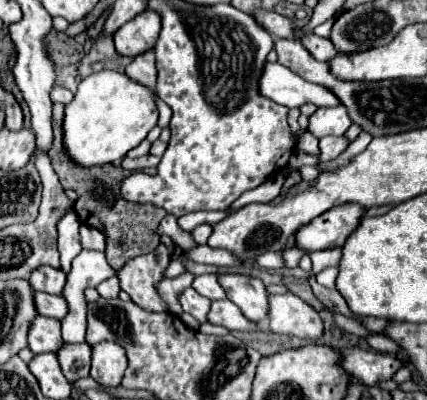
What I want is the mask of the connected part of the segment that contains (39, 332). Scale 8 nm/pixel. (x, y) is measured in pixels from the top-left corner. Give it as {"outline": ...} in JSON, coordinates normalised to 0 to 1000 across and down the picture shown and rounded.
{"outline":[[[84,788],[75,798],[70,828],[66,828],[70,878],[75,883],[108,883],[108,878],[131,883],[145,863],[150,863],[150,853],[145,853],[145,838],[141,838],[136,798]]]}

